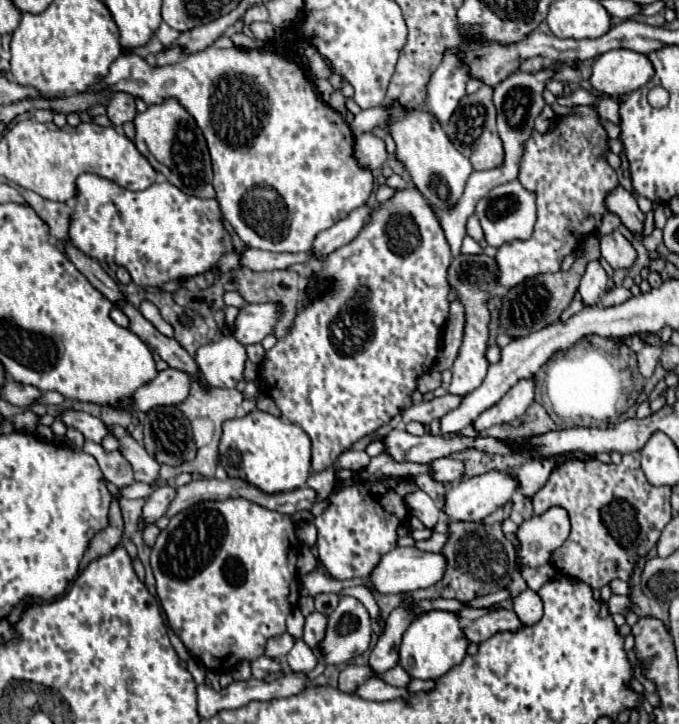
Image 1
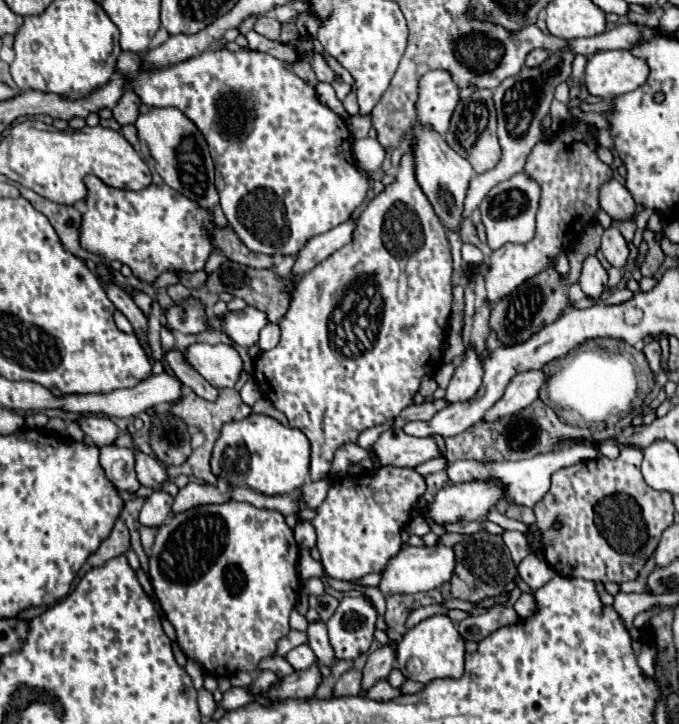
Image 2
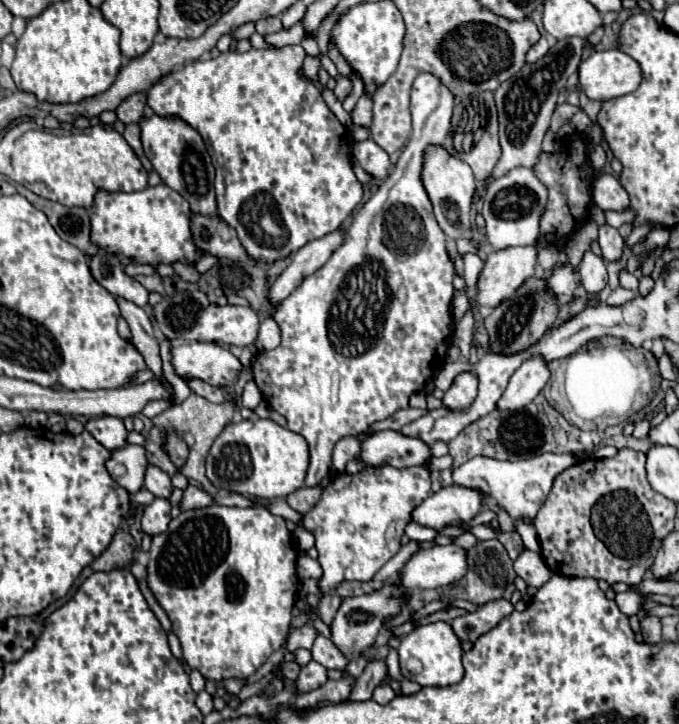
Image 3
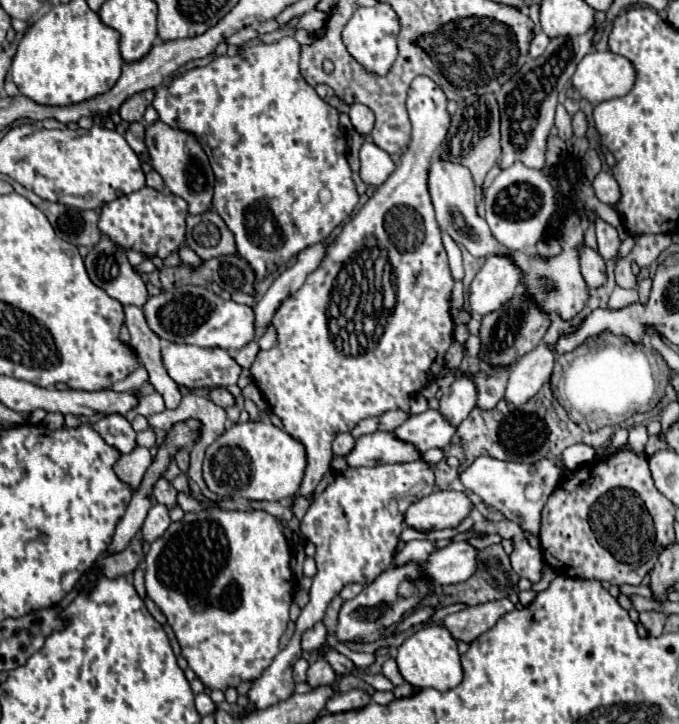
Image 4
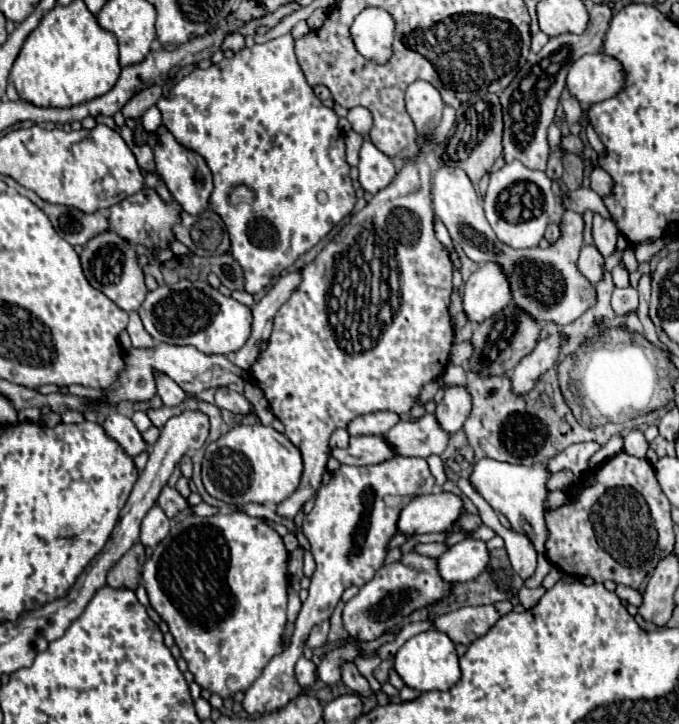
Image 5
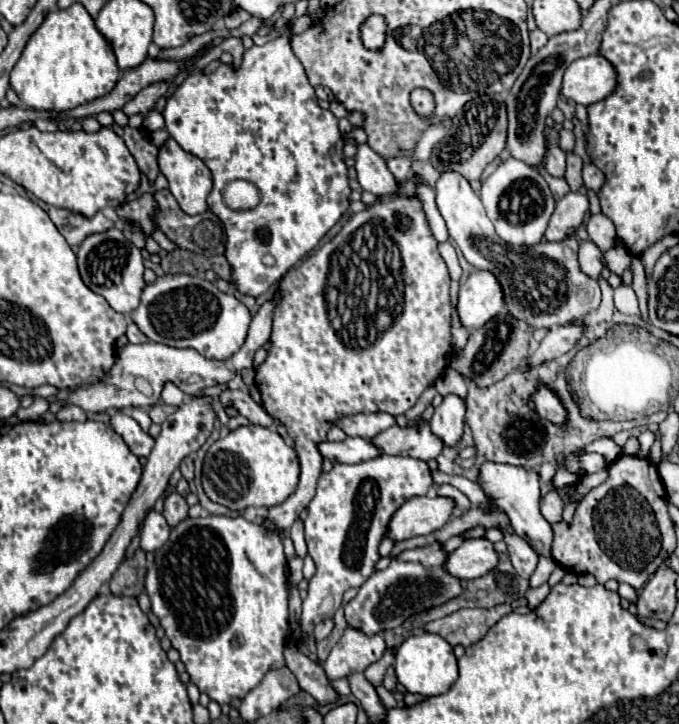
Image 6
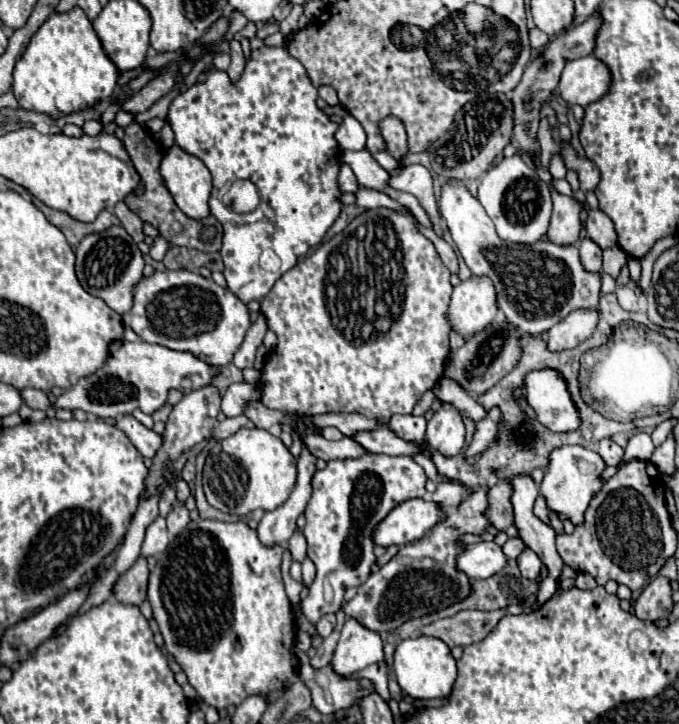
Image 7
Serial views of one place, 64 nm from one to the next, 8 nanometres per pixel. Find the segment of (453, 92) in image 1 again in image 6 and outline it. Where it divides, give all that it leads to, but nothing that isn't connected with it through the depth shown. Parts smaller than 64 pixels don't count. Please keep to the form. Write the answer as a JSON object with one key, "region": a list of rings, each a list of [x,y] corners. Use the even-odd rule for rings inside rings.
{"region":[[[424,88],[412,90],[410,102],[412,102],[412,108],[416,110],[416,114],[420,118],[430,118],[432,112],[434,112],[434,106],[436,106],[436,102],[432,98],[432,92],[430,90],[424,90]],[[406,178],[398,182],[392,198],[388,194],[380,196],[374,206],[366,206],[354,214],[330,242],[284,274],[280,294],[282,300],[274,312],[270,336],[272,346],[266,360],[256,366],[256,388],[262,394],[268,414],[286,426],[300,458],[302,472],[296,492],[282,504],[272,506],[264,524],[270,530],[282,528],[288,534],[316,492],[324,462],[318,444],[326,440],[334,422],[352,414],[388,412],[398,416],[408,412],[418,396],[442,374],[446,356],[452,352],[450,274],[416,194],[416,180]]]}

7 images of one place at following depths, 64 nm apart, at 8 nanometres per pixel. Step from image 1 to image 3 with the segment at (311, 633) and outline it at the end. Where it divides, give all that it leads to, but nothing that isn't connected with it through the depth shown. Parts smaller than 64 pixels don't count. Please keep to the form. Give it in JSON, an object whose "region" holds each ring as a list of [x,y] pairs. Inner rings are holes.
{"region":[[[320,632],[316,636],[316,642],[312,644],[312,658],[322,666],[336,668],[336,670],[342,670],[348,664],[348,658],[332,644],[330,638],[322,636]]]}

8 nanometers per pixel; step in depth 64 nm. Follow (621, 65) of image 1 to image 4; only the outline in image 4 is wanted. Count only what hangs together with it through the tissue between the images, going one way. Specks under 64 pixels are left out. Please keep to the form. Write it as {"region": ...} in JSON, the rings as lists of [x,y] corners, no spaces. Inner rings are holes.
{"region":[[[610,50],[586,54],[572,76],[574,88],[594,106],[628,94],[634,82],[636,68],[632,62]]]}

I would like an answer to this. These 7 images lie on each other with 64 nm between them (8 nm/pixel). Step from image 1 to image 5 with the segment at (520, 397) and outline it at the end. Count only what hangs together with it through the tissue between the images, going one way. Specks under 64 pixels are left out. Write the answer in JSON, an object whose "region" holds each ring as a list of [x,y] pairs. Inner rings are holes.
{"region":[[[560,334],[540,340],[536,344],[536,348],[518,362],[518,366],[510,372],[510,382],[512,382],[514,394],[520,394],[520,396],[528,394],[534,388],[534,384],[538,382],[538,378],[542,374],[546,374],[558,362],[560,340],[562,340]]]}

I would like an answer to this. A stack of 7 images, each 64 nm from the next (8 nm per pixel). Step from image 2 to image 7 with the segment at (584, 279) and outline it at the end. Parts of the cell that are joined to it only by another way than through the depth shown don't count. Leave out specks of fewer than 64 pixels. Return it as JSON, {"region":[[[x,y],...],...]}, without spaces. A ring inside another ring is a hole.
{"region":[[[584,238],[580,242],[580,262],[588,272],[600,272],[602,270],[602,248],[594,244],[590,238]]]}

